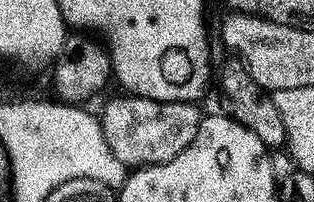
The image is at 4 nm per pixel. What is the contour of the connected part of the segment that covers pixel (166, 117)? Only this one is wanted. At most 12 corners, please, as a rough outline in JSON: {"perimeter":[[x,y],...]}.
{"perimeter":[[123,94],[101,112],[128,170],[169,162],[204,113]]}

